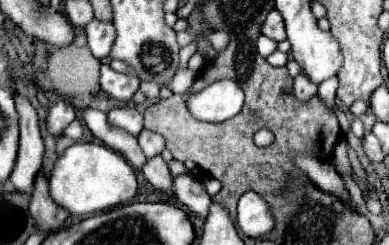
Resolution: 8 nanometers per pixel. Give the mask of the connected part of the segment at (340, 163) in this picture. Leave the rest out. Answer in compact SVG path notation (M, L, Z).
M341 141L334 148L334 159L338 171L346 174L353 174L352 166L348 157L348 143Z

